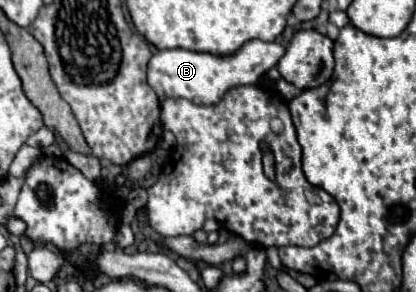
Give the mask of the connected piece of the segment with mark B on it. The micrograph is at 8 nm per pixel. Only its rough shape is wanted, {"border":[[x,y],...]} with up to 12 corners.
{"border":[[257,39],[231,55],[157,51],[159,99],[219,103],[257,83],[285,47]]}

